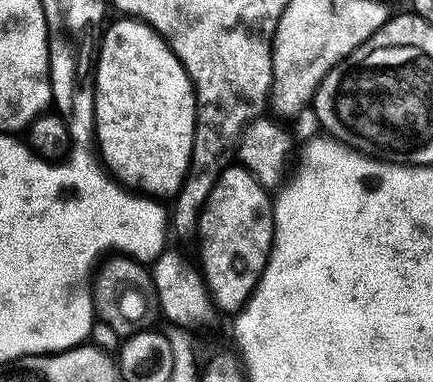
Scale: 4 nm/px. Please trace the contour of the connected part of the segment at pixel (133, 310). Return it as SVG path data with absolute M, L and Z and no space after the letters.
M129 256L110 257L97 267L92 278L92 301L97 321L116 328L119 336L129 336L153 327L154 317L158 318L160 311L151 271L143 263L135 262Z

